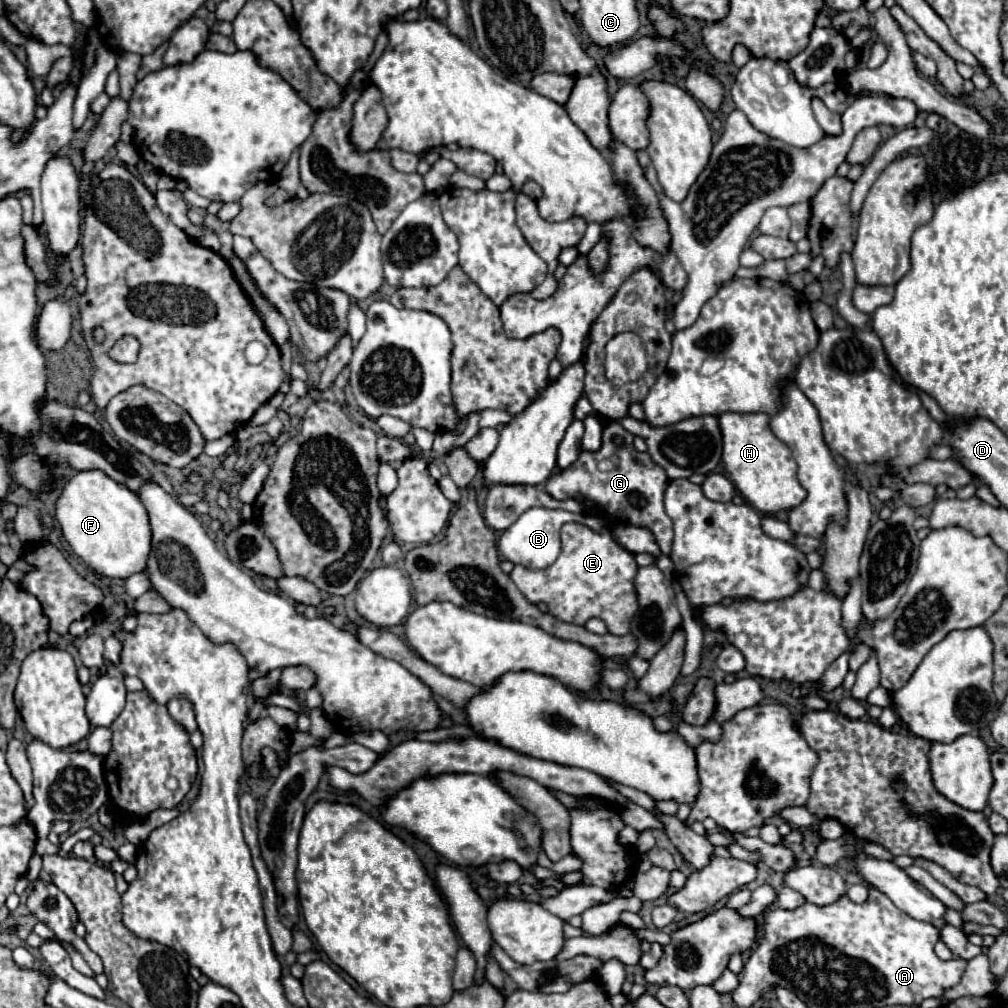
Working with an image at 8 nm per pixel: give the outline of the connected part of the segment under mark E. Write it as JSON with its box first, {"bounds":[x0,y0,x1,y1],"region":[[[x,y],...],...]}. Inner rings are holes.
{"bounds":[511,524,637,634],"region":[[[563,524],[561,554],[555,564],[547,570],[515,566],[511,580],[529,602],[545,602],[549,612],[563,622],[583,626],[589,618],[601,618],[611,634],[627,634],[637,610],[637,594],[633,590],[635,574],[637,564],[633,554],[621,548],[609,532],[593,534],[593,530],[581,524]]]}

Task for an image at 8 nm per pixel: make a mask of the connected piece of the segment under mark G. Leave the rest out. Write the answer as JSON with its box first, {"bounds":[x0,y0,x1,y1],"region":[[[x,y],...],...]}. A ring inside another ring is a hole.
{"bounds":[545,420,673,556],"region":[[[617,420],[607,422],[603,426],[601,448],[595,452],[581,450],[575,466],[565,468],[559,474],[551,476],[545,484],[545,490],[557,500],[567,500],[567,498],[593,500],[603,512],[609,514],[611,520],[651,530],[655,542],[661,548],[661,554],[669,556],[673,542],[673,522],[663,510],[663,492],[665,486],[669,484],[669,478],[665,470],[659,464],[655,464],[647,452],[637,452],[631,444],[633,444],[633,434],[623,430],[621,422]],[[613,436],[623,436],[625,442],[629,444],[629,450],[623,452],[623,448],[617,448],[613,444]]]}

